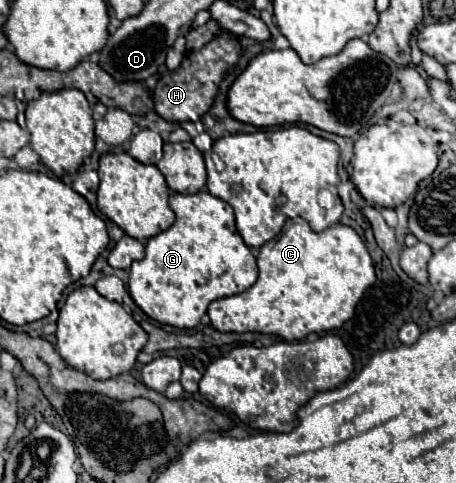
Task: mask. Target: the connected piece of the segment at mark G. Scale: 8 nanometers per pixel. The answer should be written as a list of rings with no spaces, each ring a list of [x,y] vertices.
[[[206,190],[196,194],[172,194],[170,208],[176,214],[176,222],[158,236],[152,236],[146,244],[146,256],[132,262],[128,292],[136,306],[140,306],[152,320],[174,328],[196,328],[210,302],[240,294],[250,288],[258,278],[258,266],[250,248],[244,244],[236,230],[232,206],[224,200],[214,198]]]

